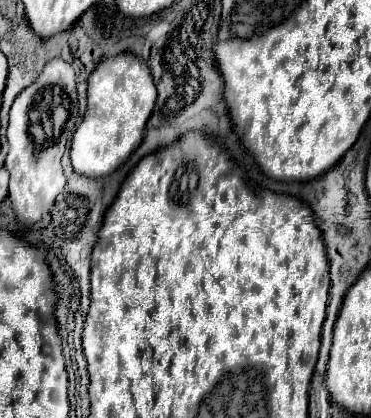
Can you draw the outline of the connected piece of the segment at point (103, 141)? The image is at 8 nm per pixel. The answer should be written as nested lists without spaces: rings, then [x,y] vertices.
[[[133,53],[101,59],[89,75],[87,111],[83,123],[73,133],[71,163],[85,177],[105,177],[113,173],[143,141],[145,123],[155,105],[155,83],[149,65]]]

